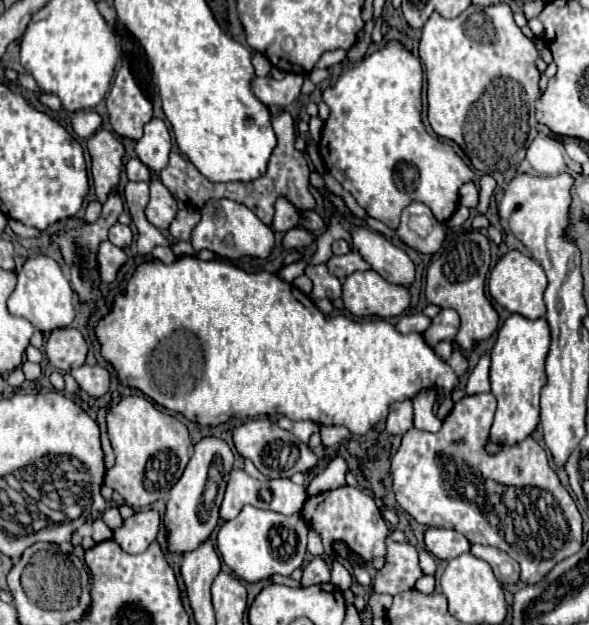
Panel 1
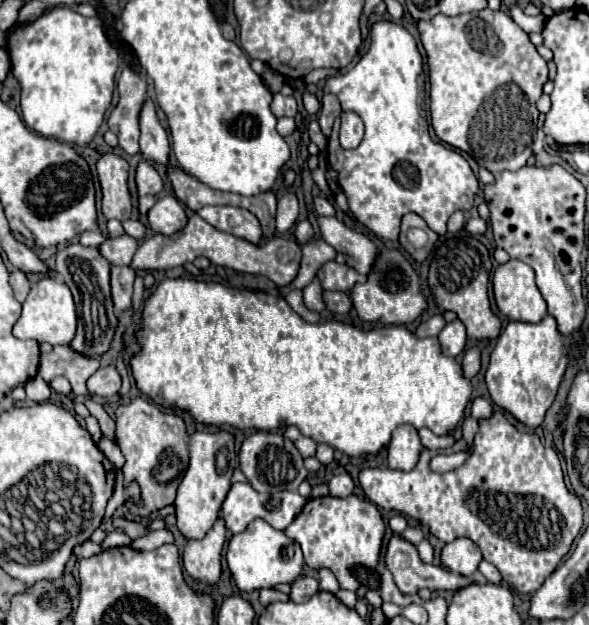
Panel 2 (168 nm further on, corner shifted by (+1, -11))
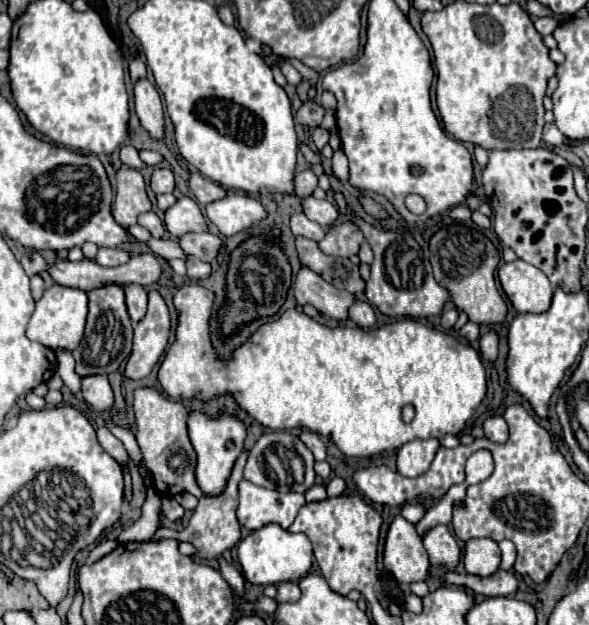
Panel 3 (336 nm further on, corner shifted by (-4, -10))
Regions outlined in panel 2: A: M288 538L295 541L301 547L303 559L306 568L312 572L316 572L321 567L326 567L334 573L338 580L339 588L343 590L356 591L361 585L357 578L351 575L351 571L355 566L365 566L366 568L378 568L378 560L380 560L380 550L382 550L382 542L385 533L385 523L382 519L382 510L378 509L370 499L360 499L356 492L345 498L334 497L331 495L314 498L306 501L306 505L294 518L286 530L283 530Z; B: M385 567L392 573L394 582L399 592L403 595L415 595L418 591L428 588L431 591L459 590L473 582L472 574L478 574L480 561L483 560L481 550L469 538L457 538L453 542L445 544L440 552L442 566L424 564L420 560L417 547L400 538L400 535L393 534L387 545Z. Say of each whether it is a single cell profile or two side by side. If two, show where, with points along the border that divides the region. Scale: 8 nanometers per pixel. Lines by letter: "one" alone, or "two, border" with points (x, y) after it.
A: one
B: two, border (441, 566), (456, 573), (471, 578)

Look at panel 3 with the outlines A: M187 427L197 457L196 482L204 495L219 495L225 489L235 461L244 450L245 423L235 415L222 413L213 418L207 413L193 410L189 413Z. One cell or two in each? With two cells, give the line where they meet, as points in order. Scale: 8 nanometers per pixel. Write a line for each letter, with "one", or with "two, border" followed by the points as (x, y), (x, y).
A: one

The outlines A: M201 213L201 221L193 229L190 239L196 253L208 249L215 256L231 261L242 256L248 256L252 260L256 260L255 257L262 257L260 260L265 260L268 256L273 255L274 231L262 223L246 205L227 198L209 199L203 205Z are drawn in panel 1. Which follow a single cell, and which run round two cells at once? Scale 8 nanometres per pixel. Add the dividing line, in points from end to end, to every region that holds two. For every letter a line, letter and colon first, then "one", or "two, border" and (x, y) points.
A: one

